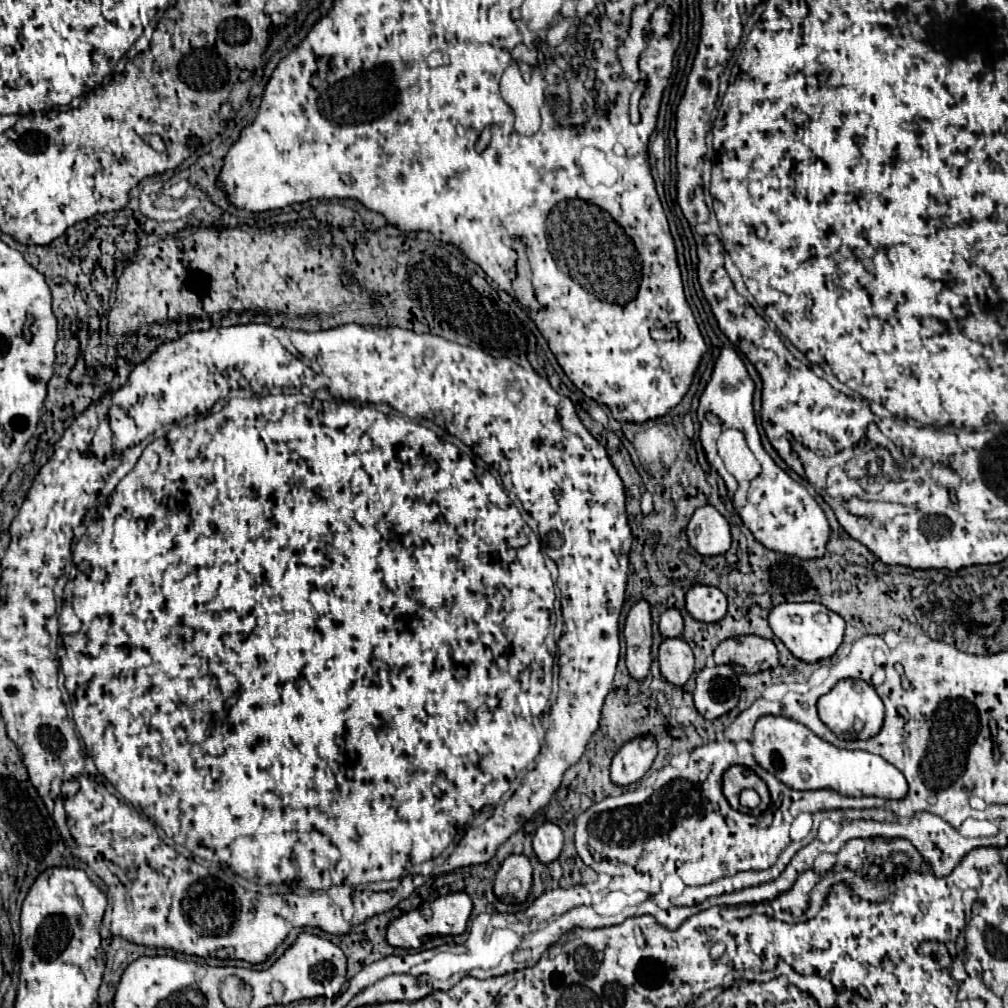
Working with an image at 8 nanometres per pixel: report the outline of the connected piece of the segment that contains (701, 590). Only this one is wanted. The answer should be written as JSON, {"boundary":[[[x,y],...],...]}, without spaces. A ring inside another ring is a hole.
{"boundary":[[[691,586],[685,602],[687,612],[699,622],[717,622],[727,612],[725,594],[715,586]]]}

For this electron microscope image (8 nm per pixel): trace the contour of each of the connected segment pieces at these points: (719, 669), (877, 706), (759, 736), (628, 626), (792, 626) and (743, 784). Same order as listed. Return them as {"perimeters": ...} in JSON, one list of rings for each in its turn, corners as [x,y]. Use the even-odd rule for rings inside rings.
{"perimeters":[[[[705,666],[697,674],[697,688],[693,692],[697,712],[707,718],[715,720],[727,712],[731,712],[739,702],[739,680],[737,674],[725,666]]],[[[841,680],[841,682],[837,682],[837,686],[829,694],[819,698],[817,710],[819,710],[819,718],[827,724],[827,728],[833,734],[837,734],[839,738],[861,738],[861,740],[867,740],[867,738],[879,734],[879,730],[883,726],[883,714],[885,714],[883,702],[877,696],[875,688],[863,680]],[[855,720],[861,720],[865,724],[865,728],[859,734],[853,730]]],[[[761,716],[755,724],[755,734],[753,734],[753,756],[757,760],[757,764],[771,772],[775,778],[779,778],[785,786],[795,788],[795,790],[835,790],[841,796],[879,796],[885,800],[901,800],[903,796],[907,796],[907,780],[905,776],[893,766],[889,764],[885,758],[865,752],[865,750],[841,750],[825,740],[821,740],[819,736],[815,736],[809,728],[805,728],[803,724],[785,718],[785,716]],[[807,772],[809,780],[803,780],[801,774]]],[[[645,600],[637,602],[625,622],[627,670],[631,678],[645,680],[651,668],[651,610]]],[[[801,602],[801,604],[779,604],[769,614],[769,624],[773,634],[789,648],[789,652],[803,662],[819,662],[831,658],[843,640],[845,620],[825,608],[819,602]]],[[[731,766],[725,774],[723,774],[723,794],[729,800],[731,808],[739,810],[739,794],[745,788],[753,788],[759,796],[761,796],[761,804],[759,810],[767,810],[771,798],[769,798],[769,790],[767,784],[749,768],[745,766]]]]}

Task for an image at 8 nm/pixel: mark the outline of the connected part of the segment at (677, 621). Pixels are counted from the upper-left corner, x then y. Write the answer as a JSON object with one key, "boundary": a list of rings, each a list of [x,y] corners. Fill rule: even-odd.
{"boundary":[[[669,608],[661,614],[661,622],[659,622],[659,632],[663,638],[677,638],[683,632],[683,618],[679,614],[679,610]]]}

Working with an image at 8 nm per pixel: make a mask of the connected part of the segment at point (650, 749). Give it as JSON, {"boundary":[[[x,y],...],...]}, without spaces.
{"boundary":[[[651,736],[635,738],[613,756],[611,762],[611,782],[617,786],[627,786],[637,782],[657,756],[657,744]]]}

